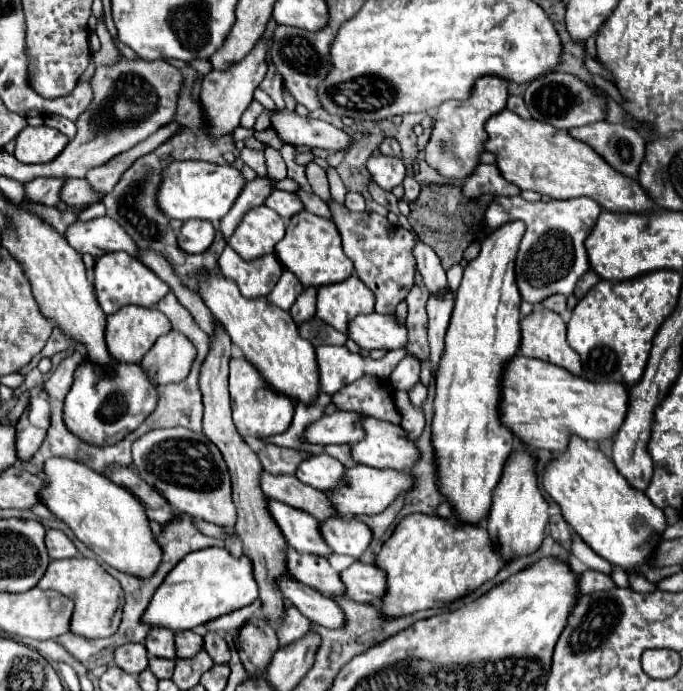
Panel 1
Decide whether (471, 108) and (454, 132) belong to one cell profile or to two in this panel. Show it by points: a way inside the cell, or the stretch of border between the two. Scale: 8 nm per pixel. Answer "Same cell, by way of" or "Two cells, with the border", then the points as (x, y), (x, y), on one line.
Same cell, by way of (463, 132)

